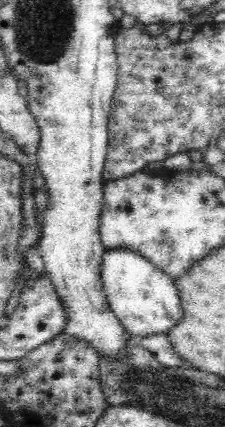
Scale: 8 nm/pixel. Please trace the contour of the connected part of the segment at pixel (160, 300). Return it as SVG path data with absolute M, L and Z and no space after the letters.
M127 249L105 251L100 274L109 308L132 341L138 342L151 335L167 335L183 318L175 279L165 275L141 254Z

